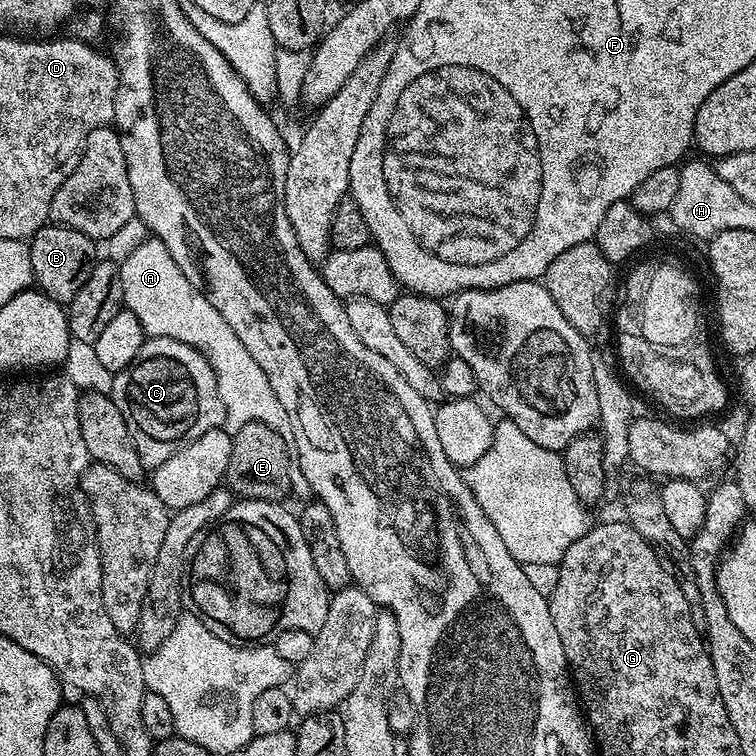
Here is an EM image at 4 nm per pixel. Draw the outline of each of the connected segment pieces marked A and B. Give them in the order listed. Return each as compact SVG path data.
M155 238L147 239L125 260L119 261L124 308L133 312L138 322L142 322L149 337L165 336L186 342L207 358L218 382L218 398L222 398L224 407L222 428L228 435L238 434L238 430L250 422L262 422L291 442L294 430L290 414L286 414L286 406L278 402L266 374L262 374L262 366L254 362L250 350L242 346L238 334L230 330L226 318L222 318L222 314L210 306L204 293L192 285L182 270L178 270L178 262L170 258L170 250L166 250L164 243Z
M53 223L39 228L30 237L28 244L35 287L51 300L59 302L61 306L71 304L74 294L78 294L78 290L86 286L86 278L90 278L94 266L98 263L96 248L97 241L78 230L61 228L60 225Z

